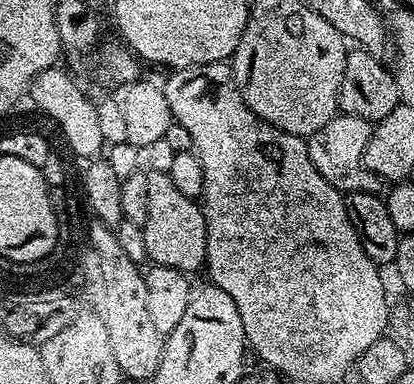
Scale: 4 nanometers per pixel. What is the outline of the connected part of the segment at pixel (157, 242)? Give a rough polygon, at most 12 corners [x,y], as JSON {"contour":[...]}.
{"contour":[[147,172],[147,258],[194,275],[206,216],[169,173]]}

